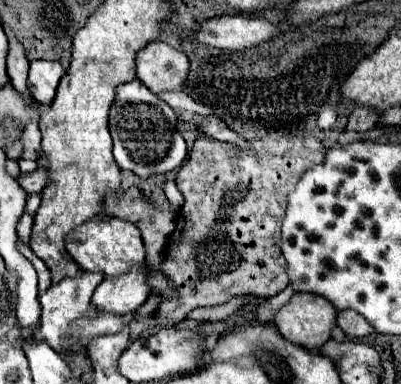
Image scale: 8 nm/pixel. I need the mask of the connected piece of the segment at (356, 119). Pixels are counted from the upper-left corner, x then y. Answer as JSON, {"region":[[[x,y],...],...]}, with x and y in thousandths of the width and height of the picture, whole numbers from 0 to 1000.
{"region":[[[888,279],[878,289],[878,299],[868,305],[868,326],[863,326],[863,341],[888,341],[888,346],[908,346],[908,341],[923,341],[933,336],[943,320],[943,299],[923,284],[908,284],[908,279]]]}

